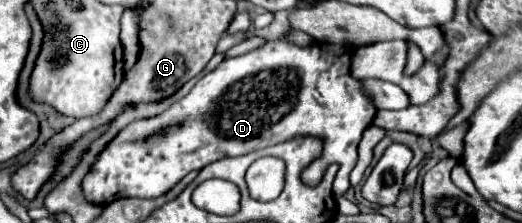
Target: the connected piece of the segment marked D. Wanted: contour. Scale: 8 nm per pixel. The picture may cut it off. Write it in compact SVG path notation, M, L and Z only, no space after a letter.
M275 40L247 54L223 60L213 72L205 74L193 86L193 90L181 100L177 100L171 108L153 118L135 120L129 126L125 126L99 152L91 170L83 176L81 180L83 198L89 204L97 206L113 202L117 196L155 198L173 188L191 170L201 170L207 164L221 160L225 156L241 156L271 144L285 142L299 134L323 138L322 158L315 160L319 172L315 176L315 184L321 180L321 174L329 164L337 163L340 168L334 178L332 192L335 197L342 196L349 188L349 172L357 164L357 144L361 140L361 134L375 116L371 100L367 98L367 94L363 94L359 82L351 76L351 54L353 54L351 50L353 48L335 44L313 44L307 48L299 48L295 44Z

